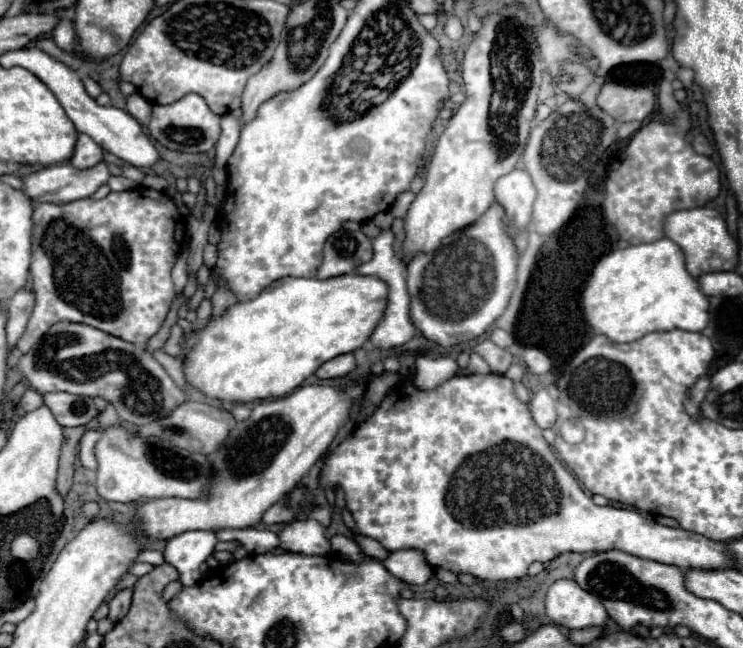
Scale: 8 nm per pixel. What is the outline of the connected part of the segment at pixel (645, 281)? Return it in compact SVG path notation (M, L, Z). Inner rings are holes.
M668 237L604 255L586 283L582 303L592 329L614 343L630 343L654 331L702 331L710 309L698 279L686 269L682 249Z

